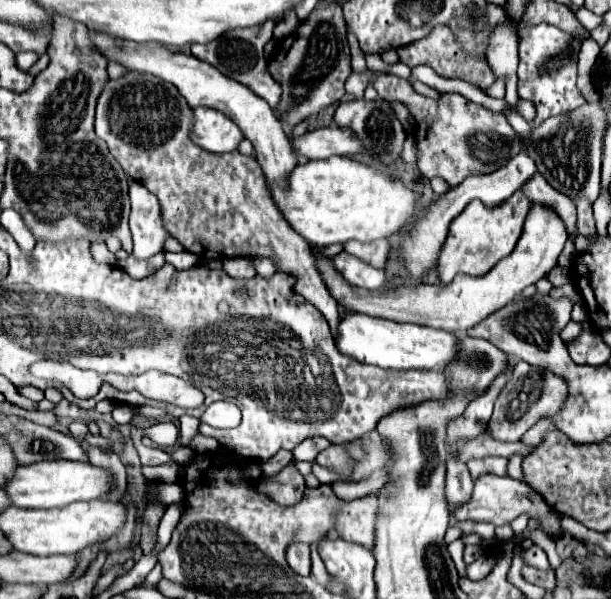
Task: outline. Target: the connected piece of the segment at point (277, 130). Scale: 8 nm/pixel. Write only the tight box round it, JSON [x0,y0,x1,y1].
[90,33,296,181]

